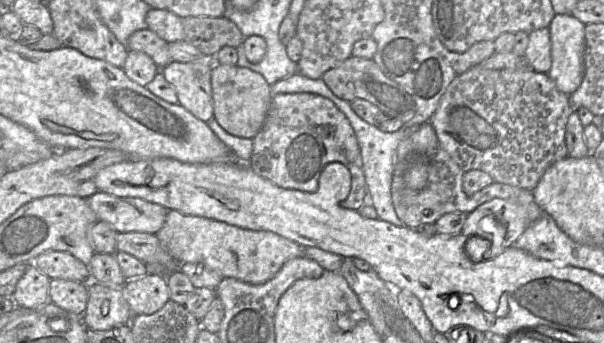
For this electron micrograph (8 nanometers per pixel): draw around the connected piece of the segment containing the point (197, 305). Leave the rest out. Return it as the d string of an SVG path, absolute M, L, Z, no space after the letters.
M179 269L165 277L169 299L183 306L201 322L216 299L216 290L194 287Z

